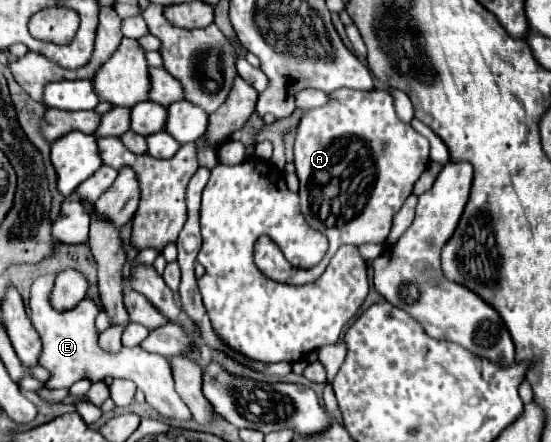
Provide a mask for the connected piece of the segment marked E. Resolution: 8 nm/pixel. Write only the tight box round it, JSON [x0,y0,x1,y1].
[30,275,190,419]

